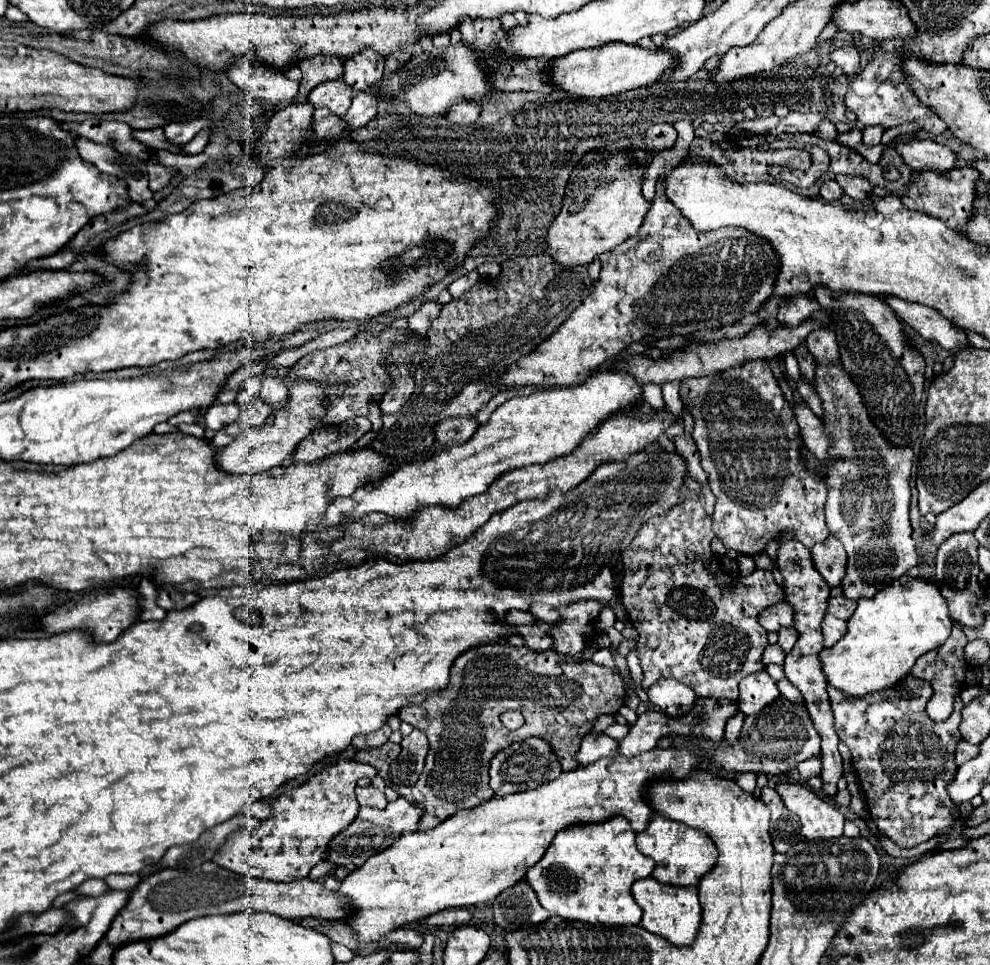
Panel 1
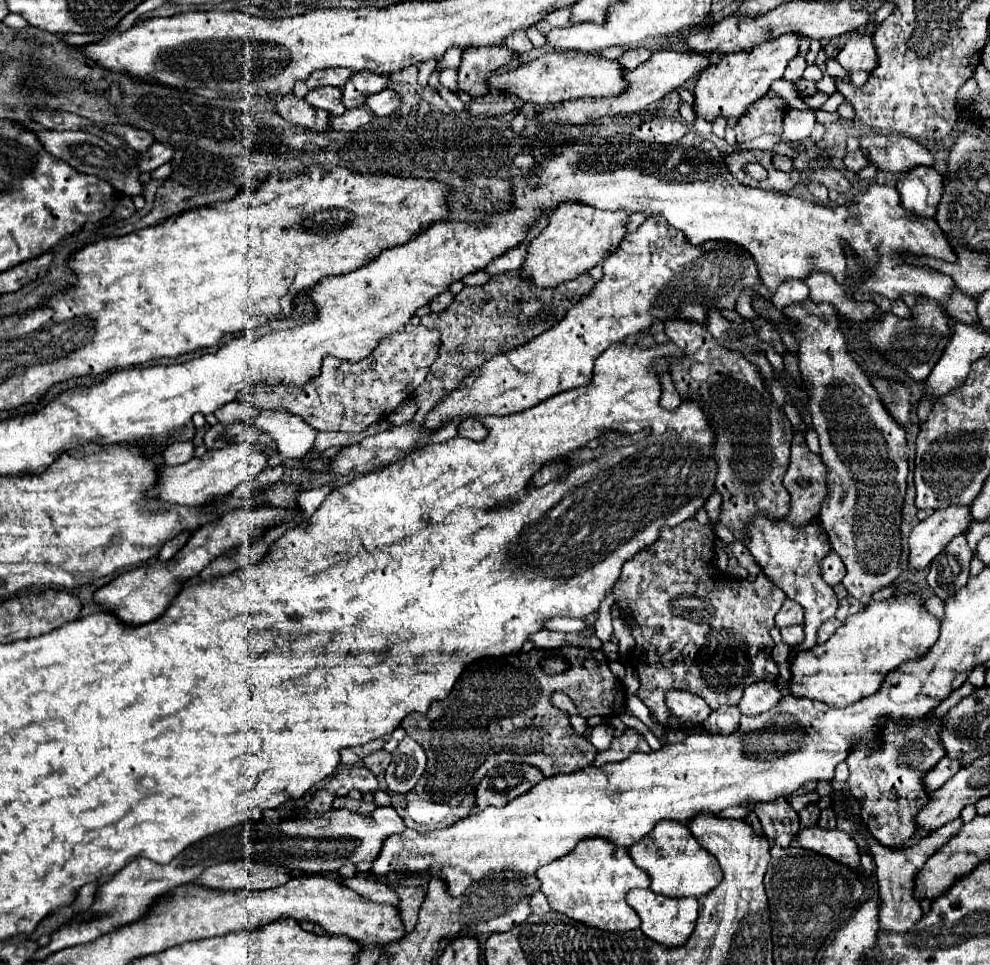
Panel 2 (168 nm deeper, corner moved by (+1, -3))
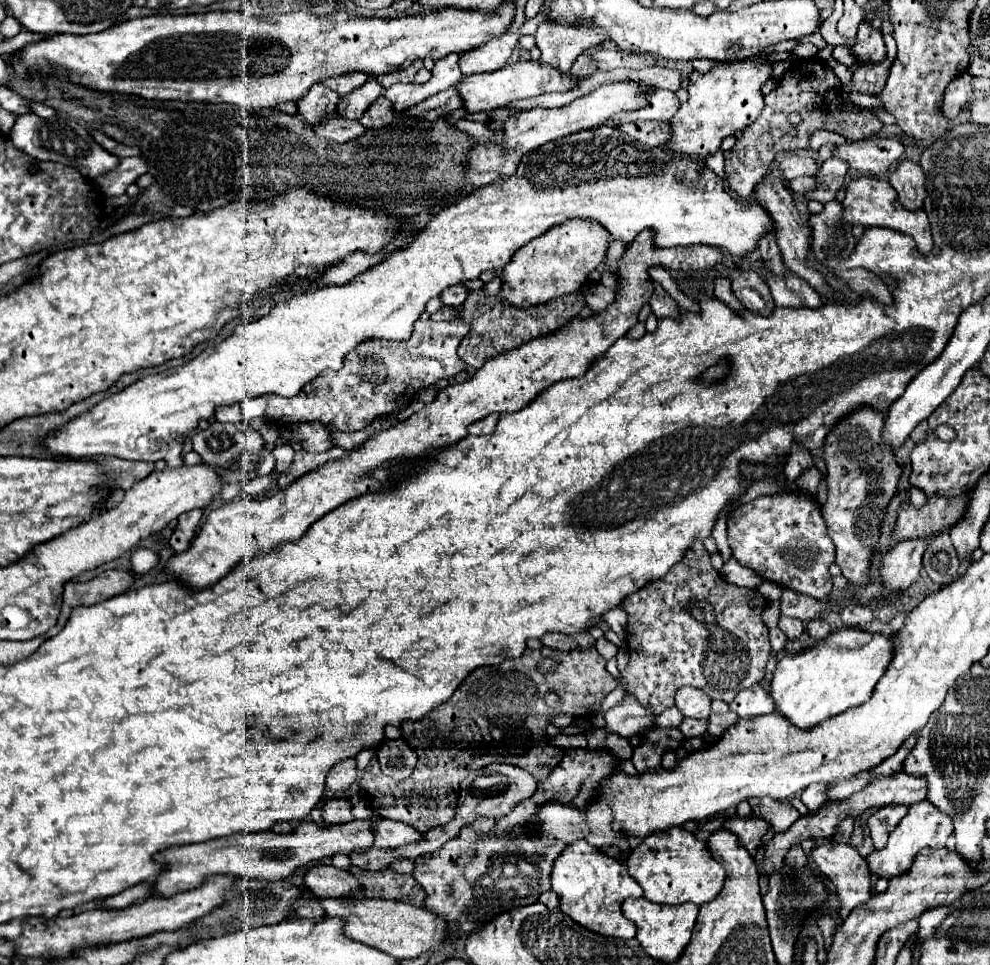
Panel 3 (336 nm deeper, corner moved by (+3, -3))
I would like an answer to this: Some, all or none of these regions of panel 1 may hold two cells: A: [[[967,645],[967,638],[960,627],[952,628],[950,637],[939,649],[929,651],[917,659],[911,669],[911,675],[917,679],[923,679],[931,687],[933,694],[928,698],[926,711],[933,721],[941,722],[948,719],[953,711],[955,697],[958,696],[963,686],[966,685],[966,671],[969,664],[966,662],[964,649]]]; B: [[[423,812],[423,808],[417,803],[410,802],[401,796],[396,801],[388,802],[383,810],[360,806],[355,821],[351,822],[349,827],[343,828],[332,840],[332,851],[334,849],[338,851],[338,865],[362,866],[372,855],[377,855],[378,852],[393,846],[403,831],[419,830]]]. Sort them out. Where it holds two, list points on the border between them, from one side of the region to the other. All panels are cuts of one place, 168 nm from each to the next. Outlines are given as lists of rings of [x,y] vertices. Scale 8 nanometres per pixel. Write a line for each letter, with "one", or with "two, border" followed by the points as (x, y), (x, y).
A: one
B: one

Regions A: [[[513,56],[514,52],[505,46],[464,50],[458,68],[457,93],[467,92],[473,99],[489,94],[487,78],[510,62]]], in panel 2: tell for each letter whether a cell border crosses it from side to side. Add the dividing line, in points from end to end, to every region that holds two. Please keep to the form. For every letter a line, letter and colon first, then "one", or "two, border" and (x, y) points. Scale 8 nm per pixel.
A: one

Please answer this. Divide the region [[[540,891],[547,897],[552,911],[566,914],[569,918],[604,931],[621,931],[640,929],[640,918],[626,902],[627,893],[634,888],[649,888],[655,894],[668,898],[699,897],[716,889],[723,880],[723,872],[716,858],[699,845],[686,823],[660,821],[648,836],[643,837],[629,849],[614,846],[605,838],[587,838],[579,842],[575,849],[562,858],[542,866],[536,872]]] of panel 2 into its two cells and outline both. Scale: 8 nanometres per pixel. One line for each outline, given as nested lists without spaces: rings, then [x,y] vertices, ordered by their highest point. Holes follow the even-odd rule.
[[[660,821],[648,836],[629,849],[634,865],[648,874],[649,889],[668,898],[699,897],[716,889],[723,880],[723,872],[716,858],[699,845],[686,823]]]
[[[587,838],[562,858],[542,866],[536,872],[540,891],[547,897],[552,911],[604,931],[640,929],[640,918],[626,902],[627,893],[634,888],[650,887],[646,872],[634,865],[627,849],[614,846],[605,838]]]

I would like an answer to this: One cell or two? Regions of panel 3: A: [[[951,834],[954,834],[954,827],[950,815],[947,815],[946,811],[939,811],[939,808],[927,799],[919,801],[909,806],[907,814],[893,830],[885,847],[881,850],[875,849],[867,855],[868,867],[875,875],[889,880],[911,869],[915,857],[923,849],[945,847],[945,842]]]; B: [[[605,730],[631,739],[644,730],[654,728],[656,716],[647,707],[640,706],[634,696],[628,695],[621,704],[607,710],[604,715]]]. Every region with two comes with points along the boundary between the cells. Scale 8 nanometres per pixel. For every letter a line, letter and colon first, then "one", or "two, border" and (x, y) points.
A: one
B: one

